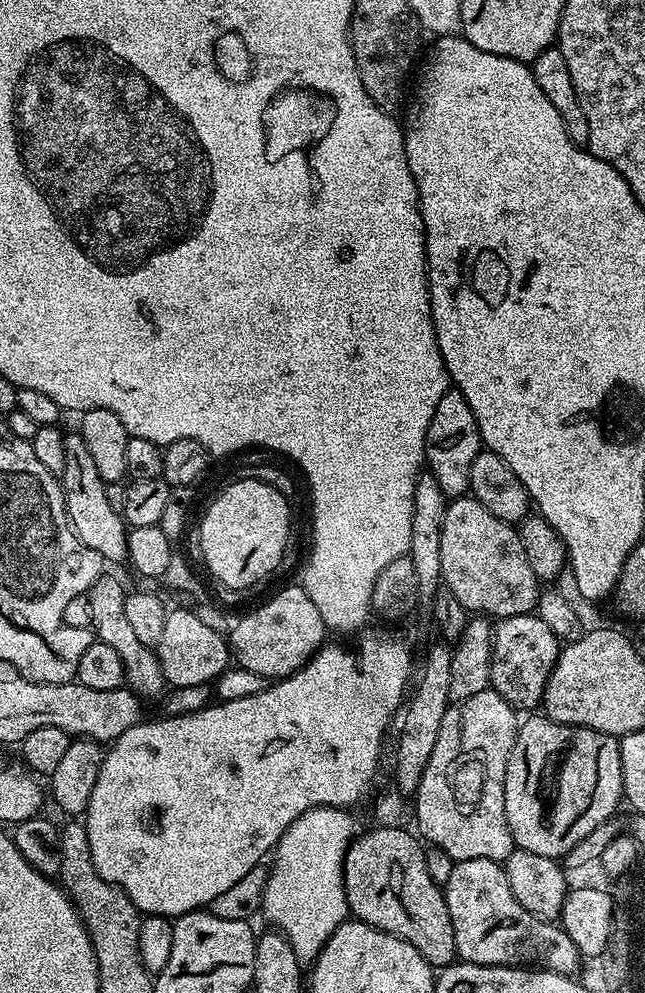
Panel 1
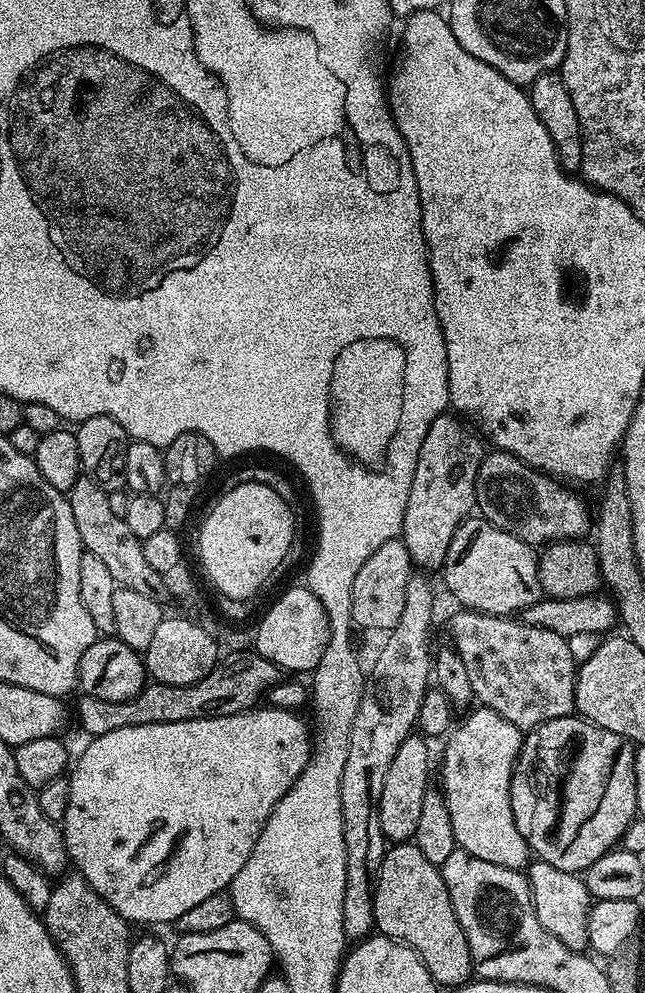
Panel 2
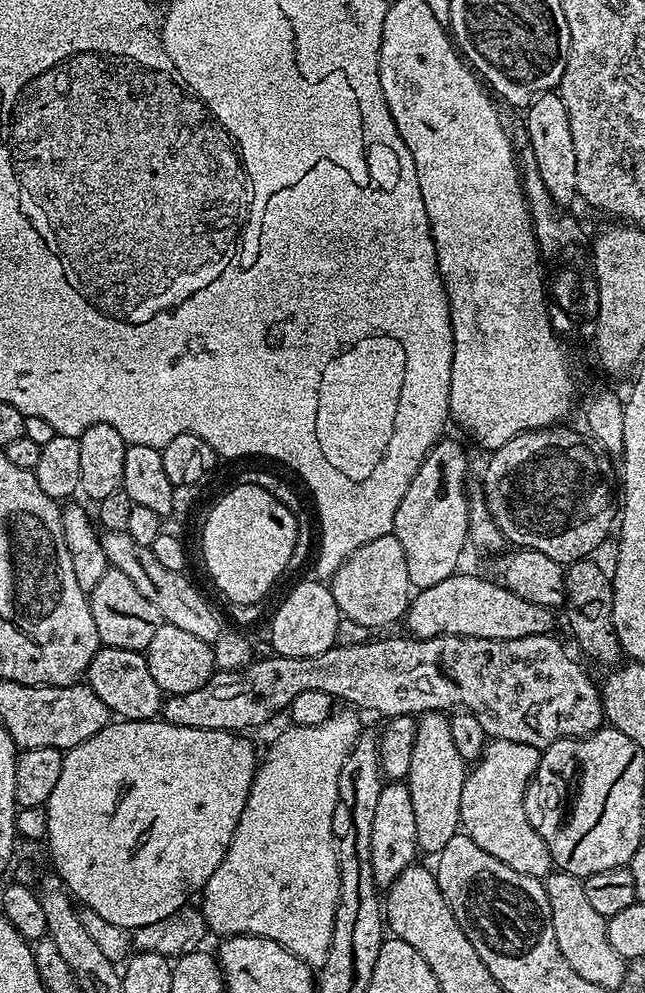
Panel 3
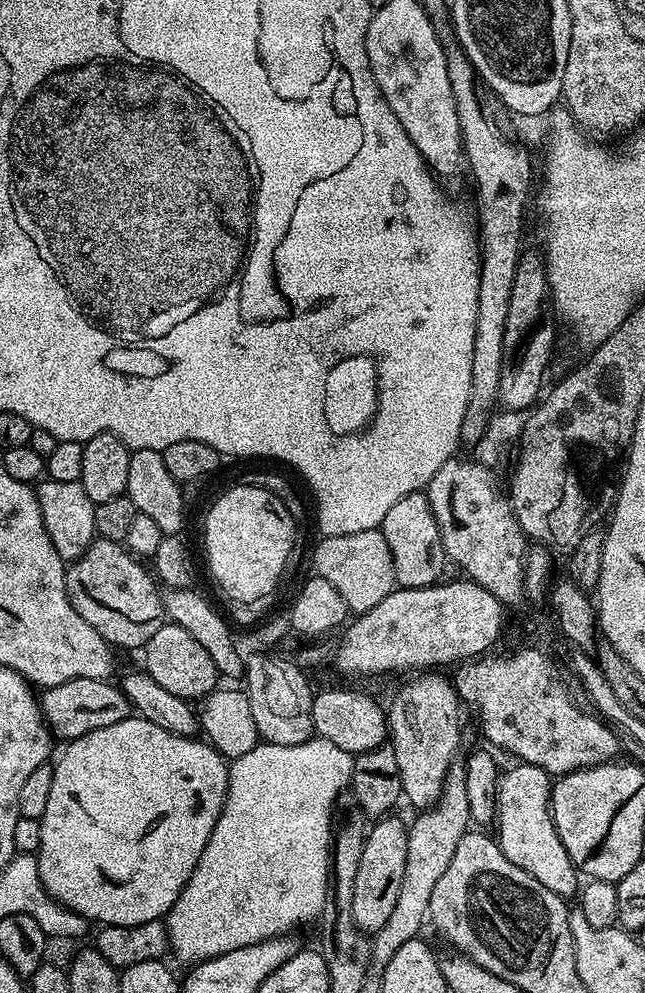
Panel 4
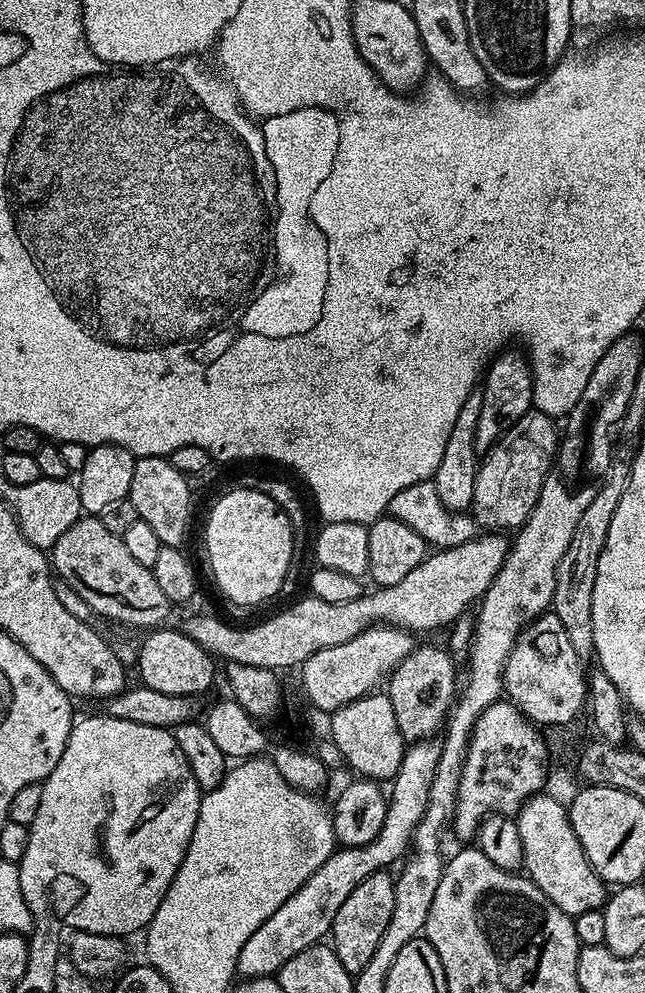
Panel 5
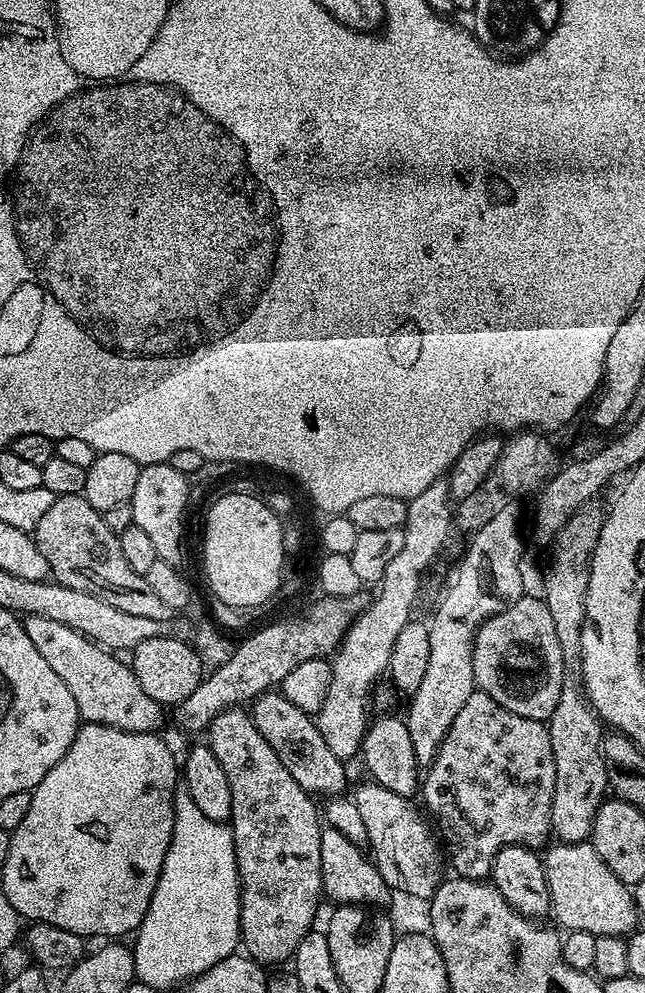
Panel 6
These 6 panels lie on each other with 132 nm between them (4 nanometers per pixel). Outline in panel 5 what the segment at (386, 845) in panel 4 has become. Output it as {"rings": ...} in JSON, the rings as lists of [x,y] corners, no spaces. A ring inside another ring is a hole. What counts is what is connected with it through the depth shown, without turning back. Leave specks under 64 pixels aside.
{"rings":[[[387,871],[370,874],[358,886],[354,886],[350,898],[342,902],[338,914],[332,923],[330,943],[332,949],[338,954],[338,962],[346,966],[346,970],[353,974],[360,972],[366,962],[370,962],[386,926],[390,926],[390,914],[394,914],[394,886],[395,879]]]}

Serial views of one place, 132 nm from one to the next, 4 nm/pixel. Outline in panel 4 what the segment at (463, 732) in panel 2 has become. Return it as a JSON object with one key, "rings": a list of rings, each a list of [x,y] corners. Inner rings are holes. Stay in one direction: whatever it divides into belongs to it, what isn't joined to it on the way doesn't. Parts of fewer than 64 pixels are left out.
{"rings":[[[523,762],[515,765],[509,772],[501,775],[496,789],[496,819],[494,821],[494,839],[499,844],[502,854],[518,866],[518,870],[526,870],[546,890],[565,898],[575,897],[578,892],[576,876],[578,870],[566,854],[566,846],[556,833],[552,821],[552,784],[547,772],[538,766]]]}

